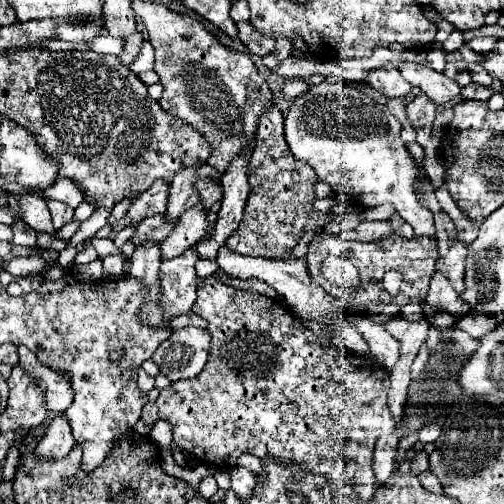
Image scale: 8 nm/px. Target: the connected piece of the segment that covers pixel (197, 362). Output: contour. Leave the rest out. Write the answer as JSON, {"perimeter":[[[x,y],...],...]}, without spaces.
{"perimeter":[[[187,326],[183,330],[175,330],[165,342],[161,342],[153,360],[173,382],[195,378],[207,364],[209,342],[211,334],[207,330]]]}

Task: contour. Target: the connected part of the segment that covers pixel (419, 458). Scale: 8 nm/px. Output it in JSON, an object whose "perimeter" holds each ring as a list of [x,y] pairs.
{"perimeter":[[[421,450],[421,452],[417,452],[417,456],[415,456],[415,460],[411,462],[411,472],[413,474],[421,474],[423,470],[427,470],[429,468],[429,460],[427,460],[429,456]]]}

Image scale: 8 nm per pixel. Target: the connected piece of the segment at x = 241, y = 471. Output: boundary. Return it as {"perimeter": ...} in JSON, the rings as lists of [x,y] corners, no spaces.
{"perimeter":[[[235,466],[229,472],[231,472],[231,480],[233,480],[231,490],[237,494],[237,498],[247,500],[249,496],[253,496],[253,490],[255,490],[255,484],[257,484],[255,476],[243,466]]]}

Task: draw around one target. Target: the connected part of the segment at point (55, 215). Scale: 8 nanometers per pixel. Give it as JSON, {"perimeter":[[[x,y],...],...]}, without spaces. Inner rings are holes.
{"perimeter":[[[47,200],[47,206],[51,210],[51,218],[53,218],[53,226],[61,228],[67,222],[71,222],[73,218],[73,210],[65,204],[65,202],[57,202],[57,200]]]}

